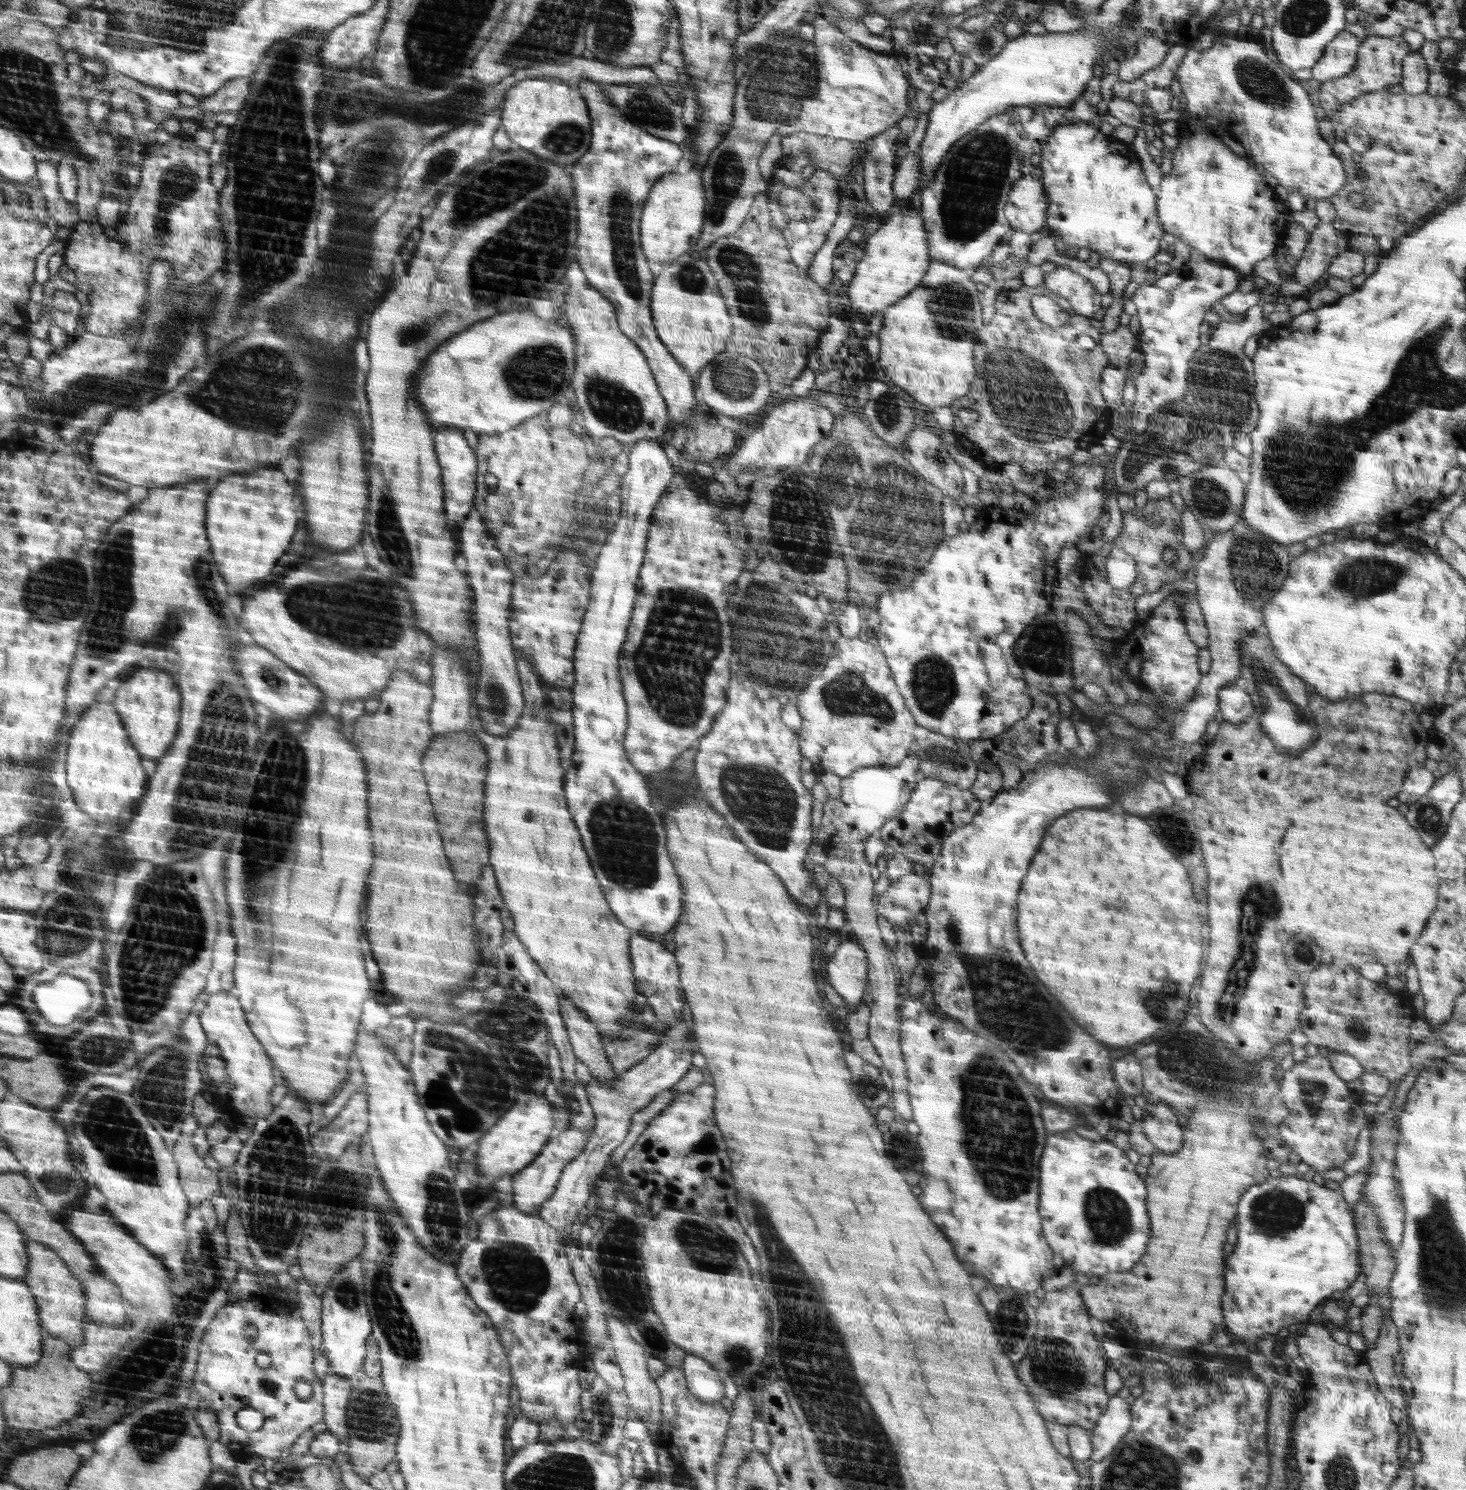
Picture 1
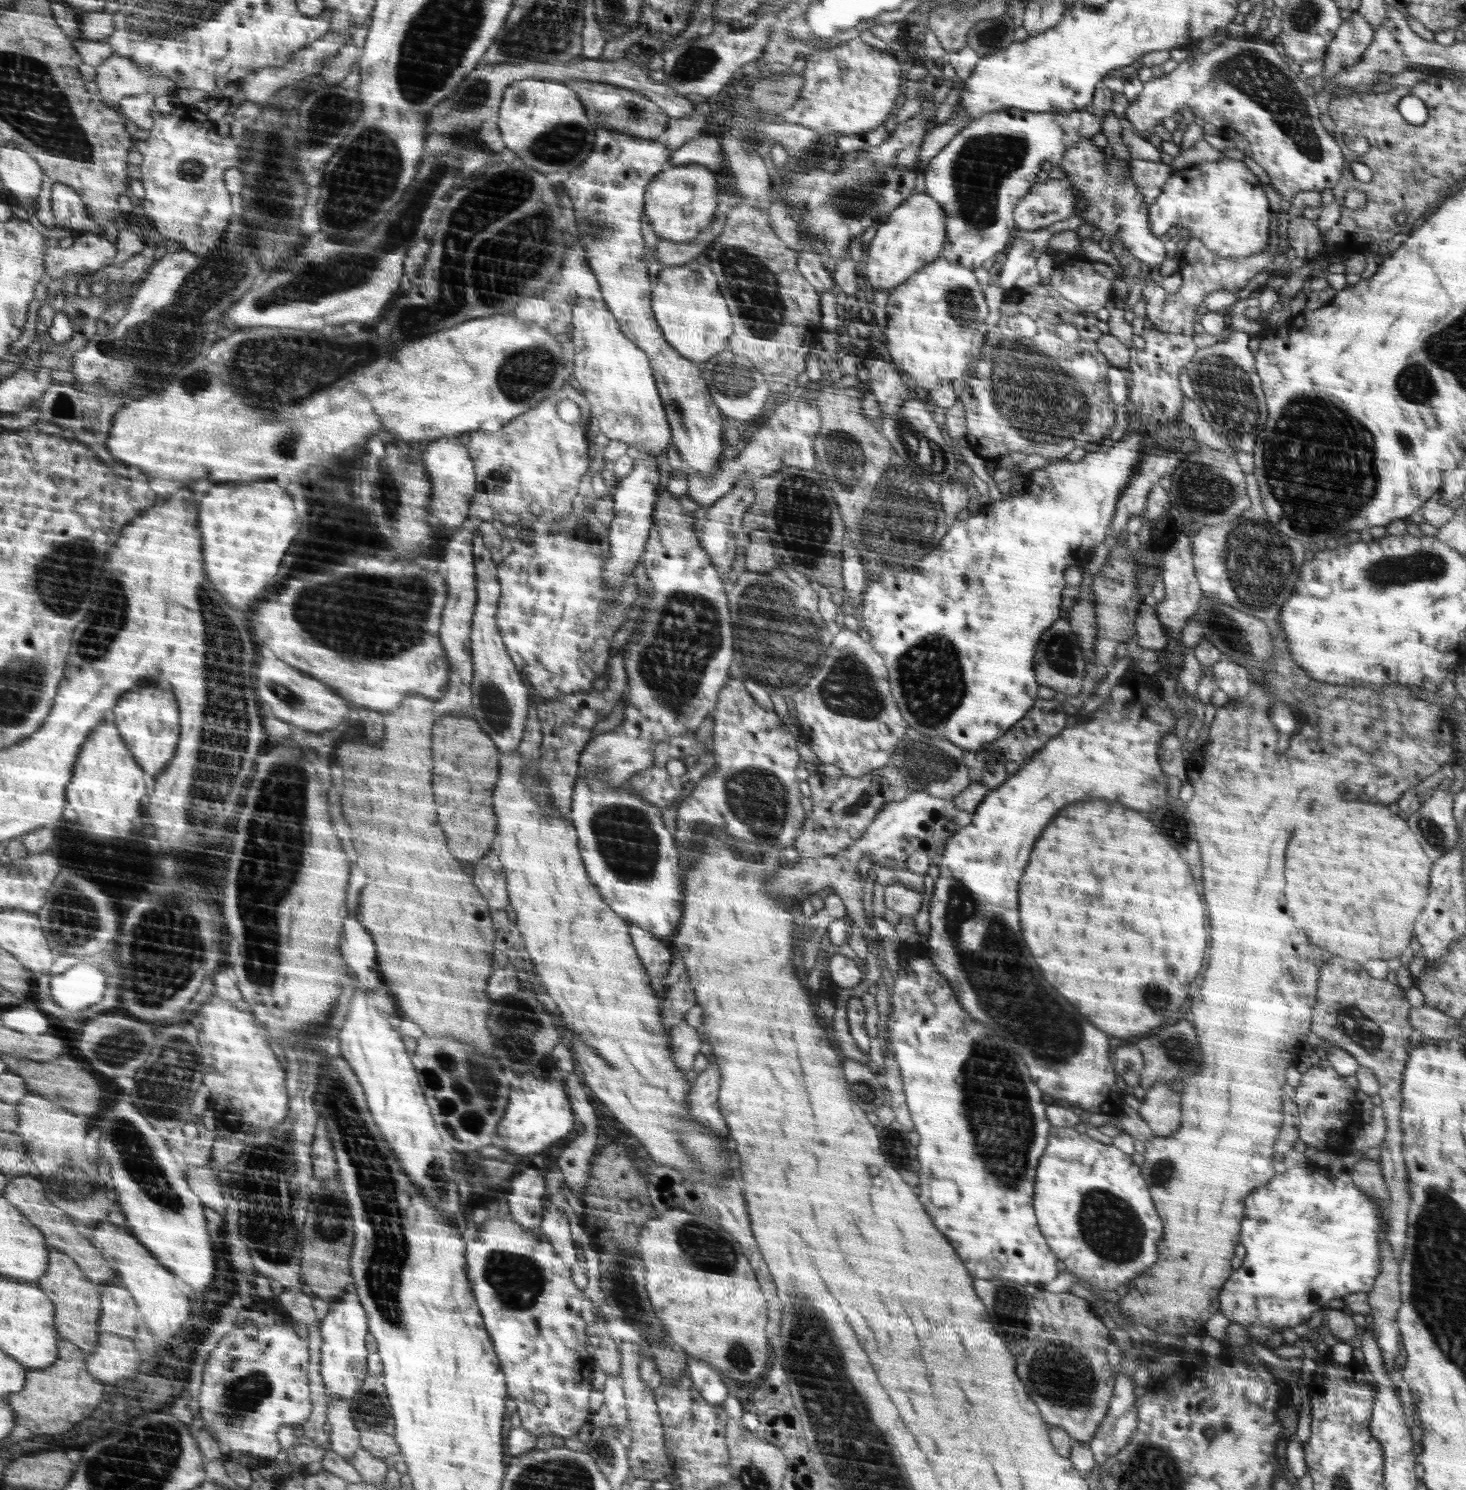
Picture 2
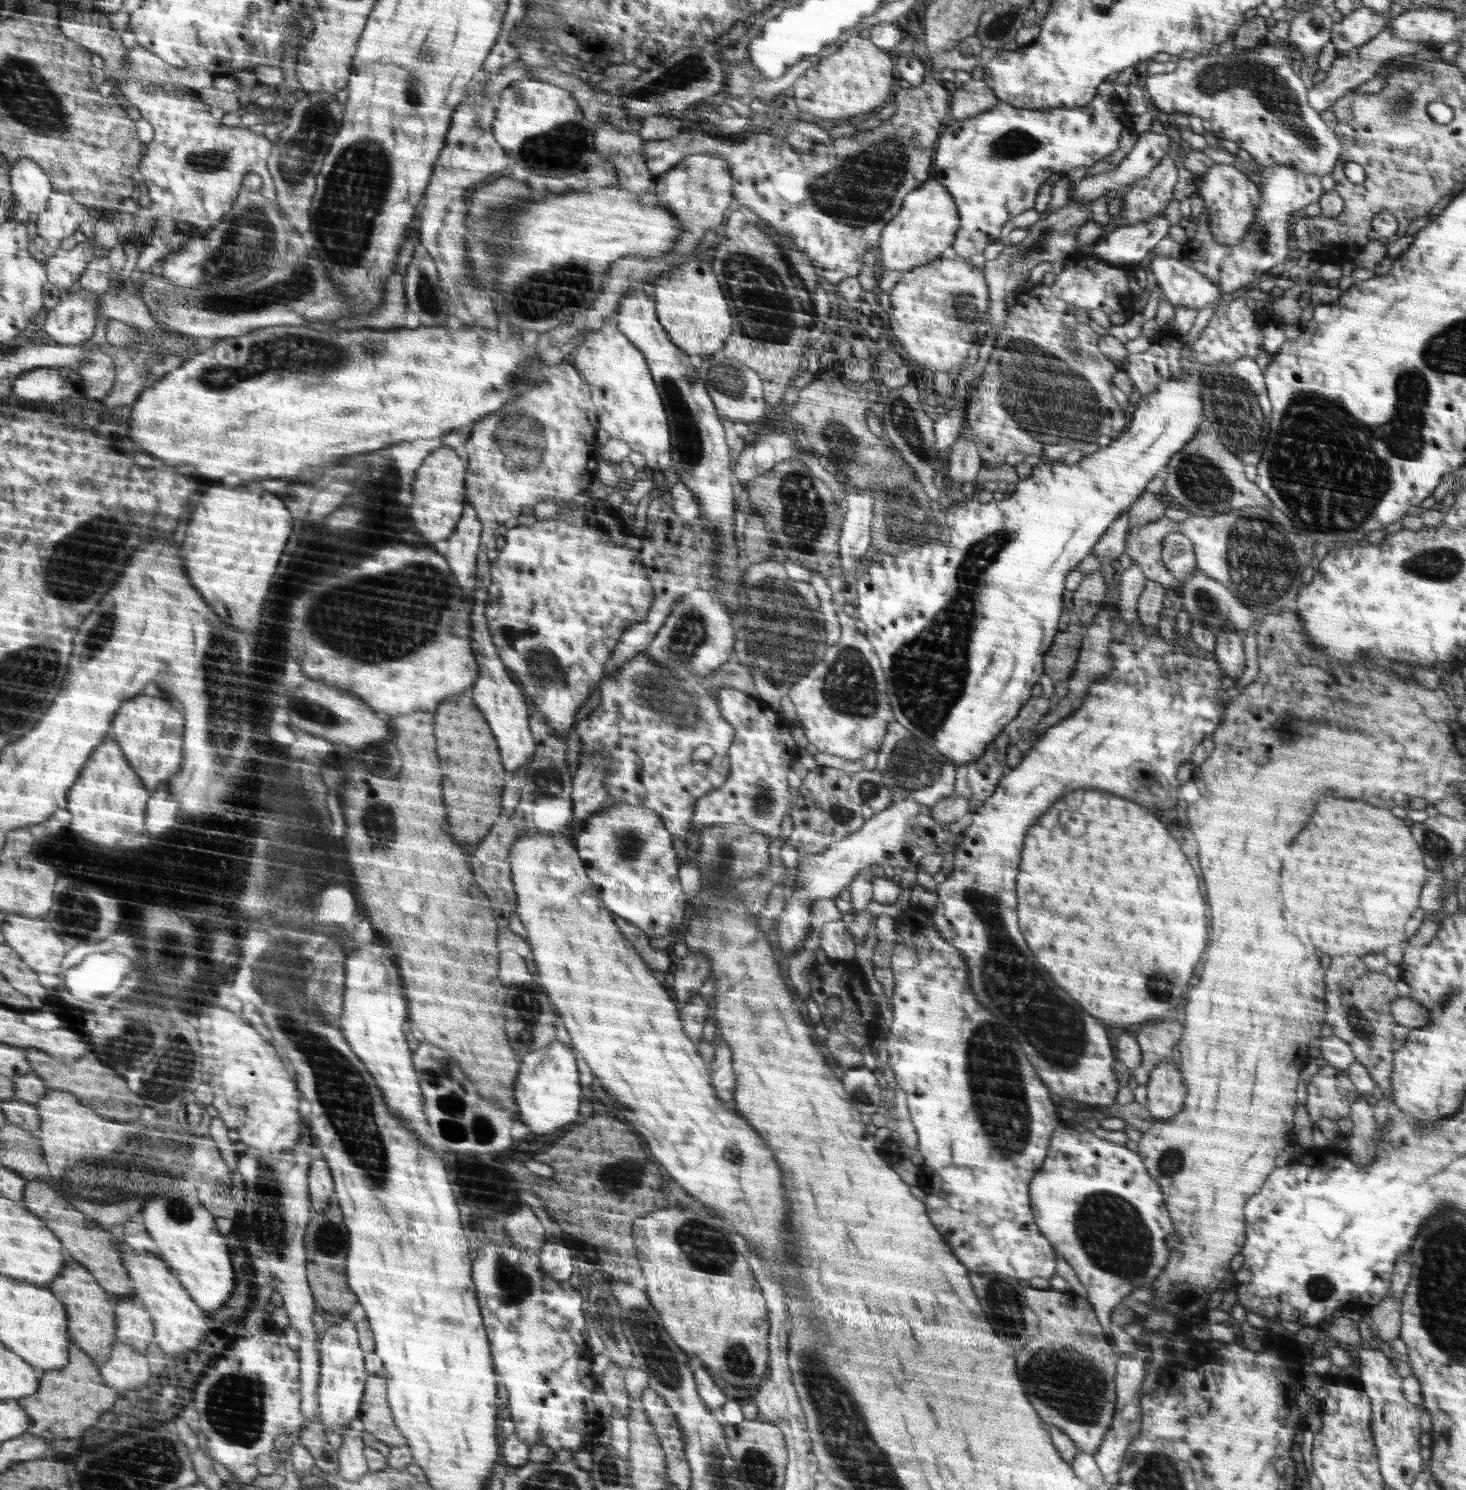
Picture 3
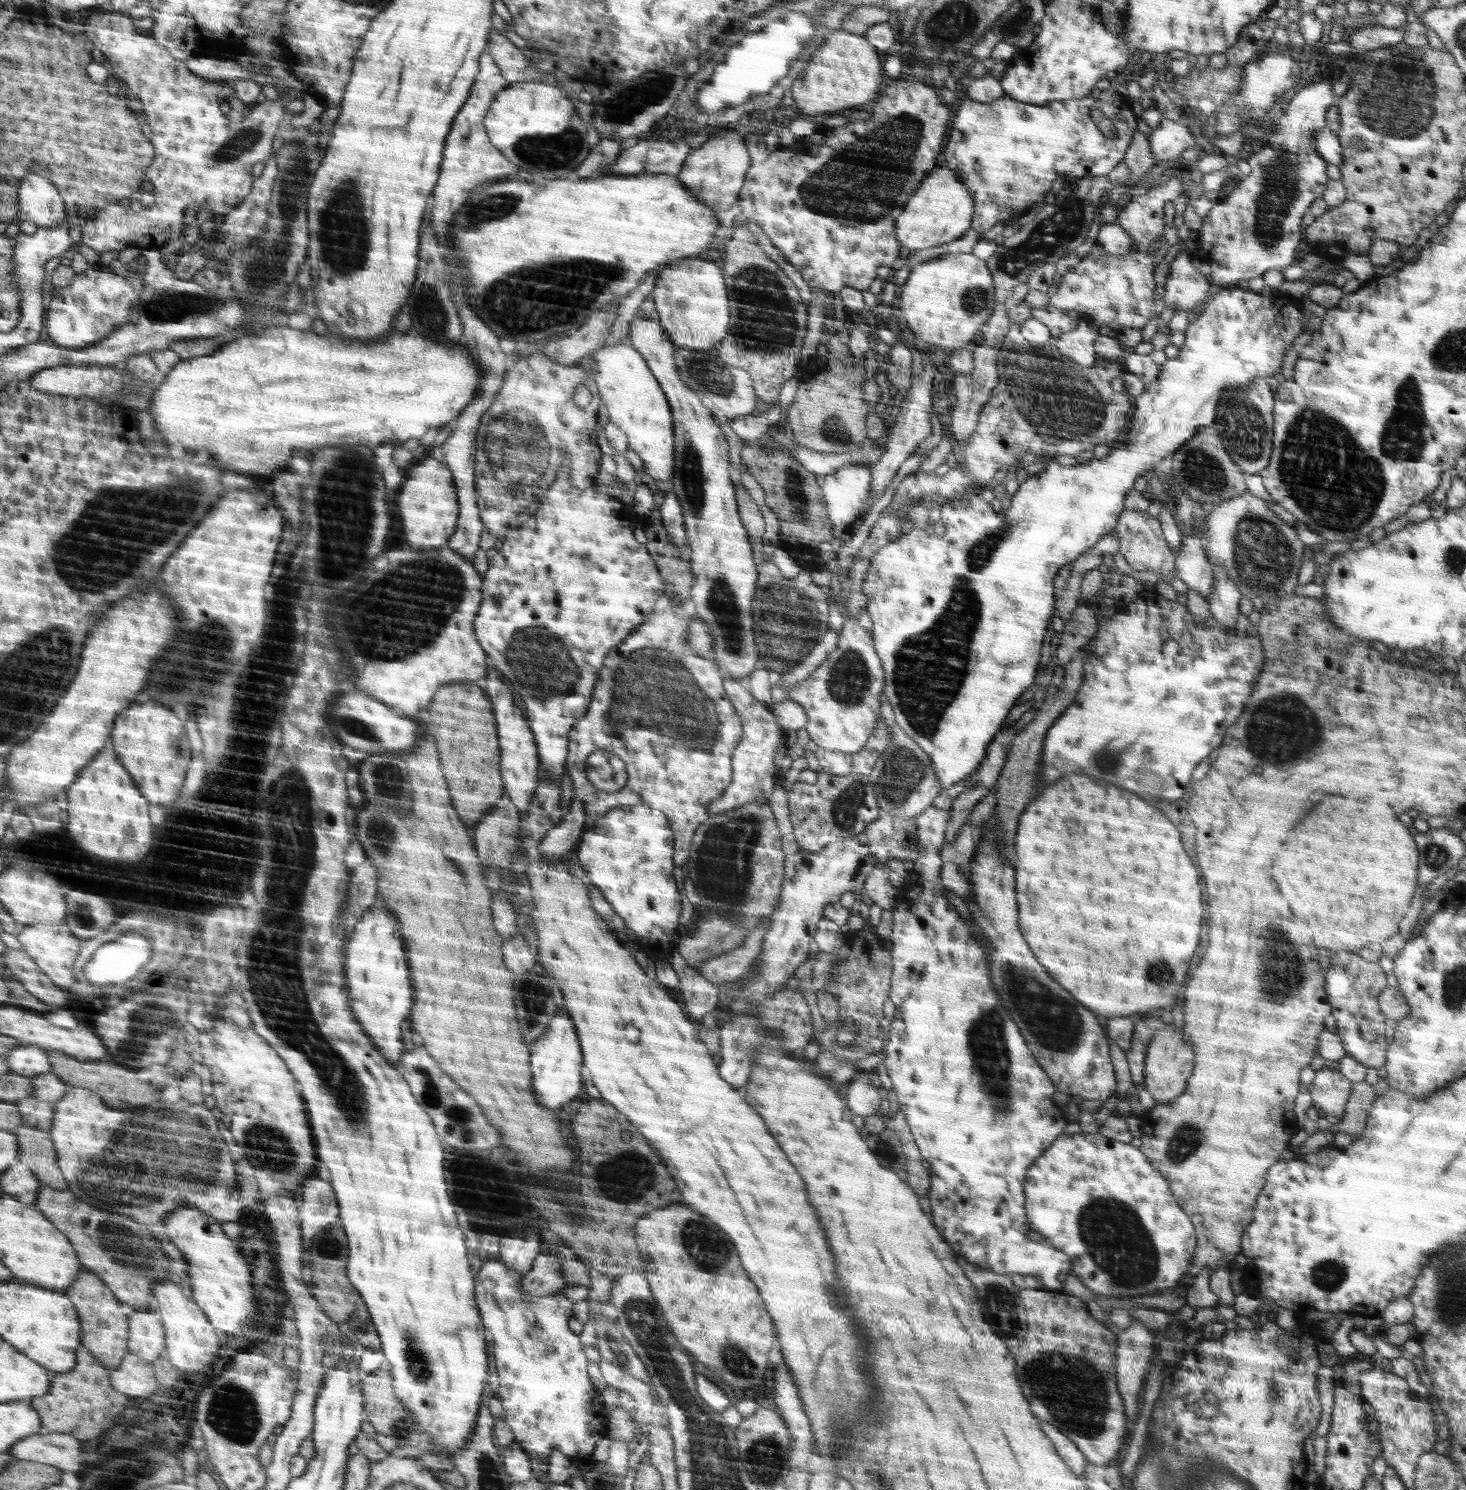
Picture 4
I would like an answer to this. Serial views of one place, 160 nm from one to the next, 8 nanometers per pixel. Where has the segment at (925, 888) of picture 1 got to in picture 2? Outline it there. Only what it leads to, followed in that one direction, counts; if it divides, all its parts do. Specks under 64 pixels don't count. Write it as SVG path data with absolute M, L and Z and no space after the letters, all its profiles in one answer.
M904 883L884 885L885 908L901 916L914 917L922 906L923 895Z

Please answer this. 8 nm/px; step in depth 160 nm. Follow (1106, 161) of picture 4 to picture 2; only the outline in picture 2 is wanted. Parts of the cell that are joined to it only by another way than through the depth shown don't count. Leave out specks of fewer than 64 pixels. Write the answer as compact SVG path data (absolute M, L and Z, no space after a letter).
M1102 81L1097 84L1092 102L1075 111L1054 110L1030 112L1022 109L1003 109L989 112L982 118L968 123L955 134L946 146L928 163L923 170L922 189L940 203L946 213L946 242L941 258L959 263L968 269L982 268L984 261L998 258L998 252L1006 248L1014 226L1015 206L1026 196L1036 183L1036 174L1044 162L1056 166L1061 163L1065 150L1075 142L1090 141L1094 134L1101 132L1101 120L1112 108L1112 93Z

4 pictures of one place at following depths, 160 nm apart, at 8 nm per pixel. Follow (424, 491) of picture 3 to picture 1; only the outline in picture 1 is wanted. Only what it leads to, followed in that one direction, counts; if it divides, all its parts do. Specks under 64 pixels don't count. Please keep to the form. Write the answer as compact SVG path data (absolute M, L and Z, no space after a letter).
M442 427L434 431L435 450L438 454L439 465L444 478L444 488L448 490L448 518L452 520L464 520L466 514L472 510L474 496L478 496L476 491L476 456L472 448L468 446L464 438L463 429L456 427Z

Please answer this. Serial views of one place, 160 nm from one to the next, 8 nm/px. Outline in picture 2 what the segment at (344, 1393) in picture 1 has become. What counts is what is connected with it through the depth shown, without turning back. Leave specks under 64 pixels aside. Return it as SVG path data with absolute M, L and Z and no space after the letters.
M330 1397L327 1406L327 1424L331 1426L329 1431L329 1444L331 1450L343 1456L348 1463L351 1456L361 1448L358 1427L352 1418L350 1402L342 1397Z

